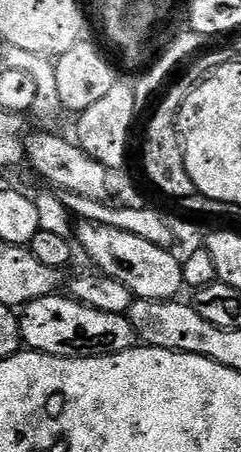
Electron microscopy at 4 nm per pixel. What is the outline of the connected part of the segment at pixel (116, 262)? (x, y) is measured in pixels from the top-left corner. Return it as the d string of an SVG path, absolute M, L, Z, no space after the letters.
M84 221L80 226L79 242L84 252L95 261L94 269L98 273L113 276L113 280L121 280L121 284L125 284L125 288L129 288L136 299L166 302L174 299L178 290L184 289L183 263L178 257L174 258L176 255L172 251L149 244L149 240L141 240L141 236L99 226L96 222Z

